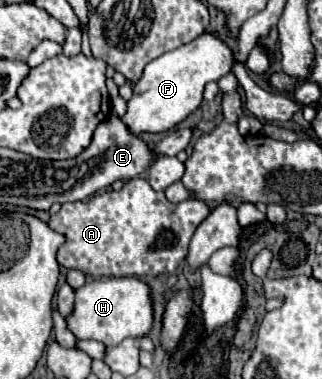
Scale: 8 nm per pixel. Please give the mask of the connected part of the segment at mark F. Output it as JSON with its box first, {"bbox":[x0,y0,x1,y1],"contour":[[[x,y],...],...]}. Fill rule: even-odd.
{"bbox":[123,32,233,134],"contour":[[[203,32],[193,42],[161,54],[145,66],[141,80],[133,86],[135,96],[127,102],[129,110],[123,116],[123,122],[135,134],[165,132],[177,126],[181,120],[185,120],[191,112],[195,112],[201,106],[205,84],[209,84],[211,80],[217,82],[225,74],[229,74],[233,62],[233,52],[213,32]]]}

